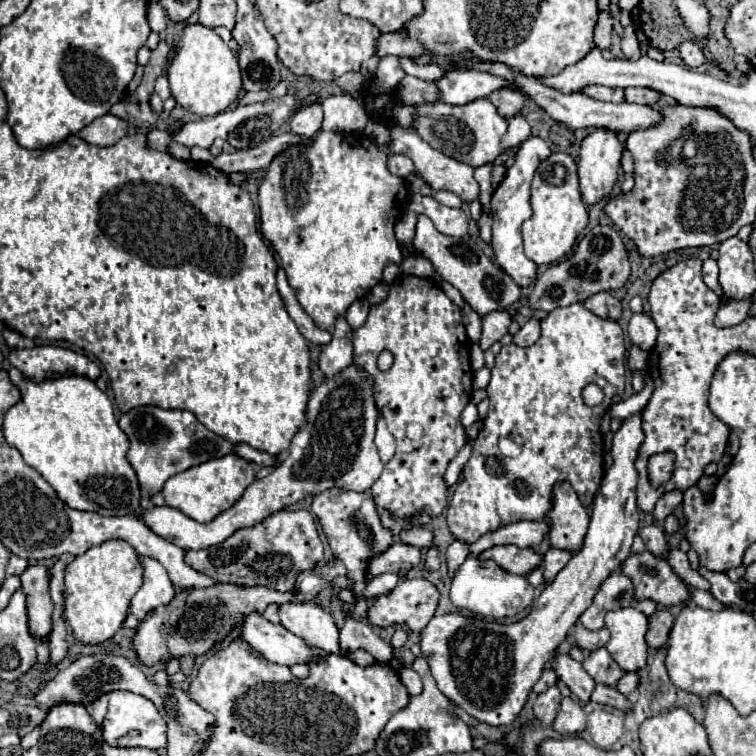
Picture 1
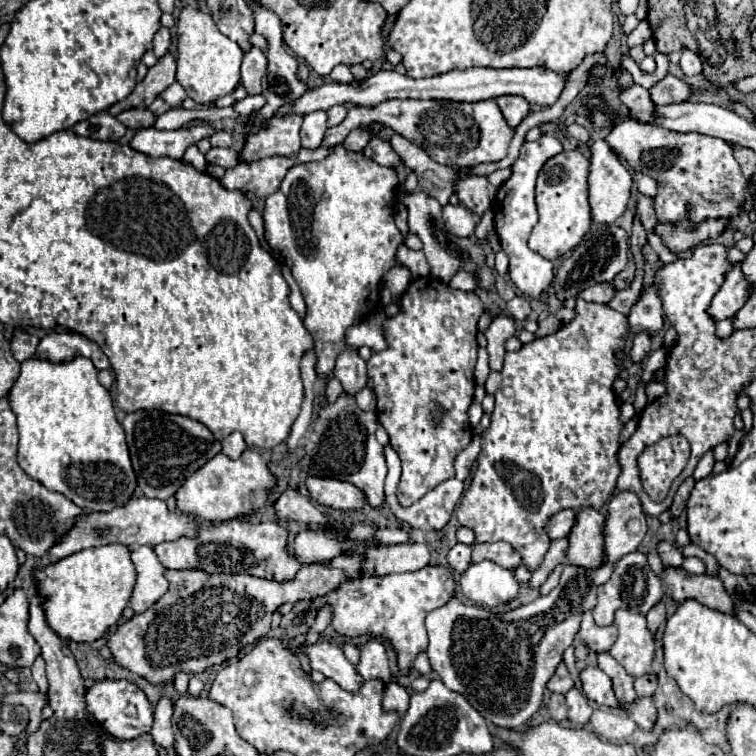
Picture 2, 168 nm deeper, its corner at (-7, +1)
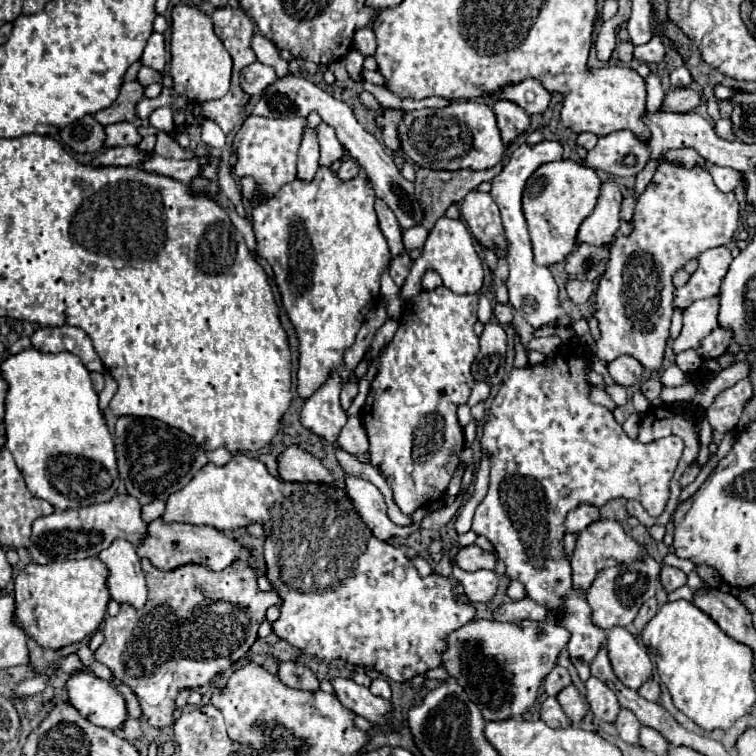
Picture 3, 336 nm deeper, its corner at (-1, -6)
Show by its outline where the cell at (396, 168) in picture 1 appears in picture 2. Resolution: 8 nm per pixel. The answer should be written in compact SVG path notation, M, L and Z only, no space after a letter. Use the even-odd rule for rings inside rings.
M371 137L371 141L363 149L363 155L385 167L395 167L399 163L399 157L393 147L387 141L381 141L379 137Z

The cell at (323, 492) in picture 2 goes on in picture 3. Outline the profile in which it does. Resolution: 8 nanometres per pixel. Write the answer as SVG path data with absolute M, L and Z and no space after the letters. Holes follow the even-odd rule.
M289 446L279 458L279 474L285 482L313 482L333 486L331 472L317 460L297 446Z

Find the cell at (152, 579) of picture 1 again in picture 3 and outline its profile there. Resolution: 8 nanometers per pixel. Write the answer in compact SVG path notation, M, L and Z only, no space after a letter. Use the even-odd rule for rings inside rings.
M115 540L97 558L109 568L111 598L119 604L143 608L147 602L147 584L135 546L127 540Z

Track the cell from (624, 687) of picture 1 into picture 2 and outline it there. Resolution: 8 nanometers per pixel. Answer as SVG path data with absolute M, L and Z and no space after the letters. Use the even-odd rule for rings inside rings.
M643 675L635 679L635 691L639 697L653 697L657 691L657 677L655 675Z

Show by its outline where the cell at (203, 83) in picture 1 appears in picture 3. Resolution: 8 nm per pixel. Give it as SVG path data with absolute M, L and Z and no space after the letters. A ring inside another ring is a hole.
M175 6L171 24L171 64L169 76L173 78L175 92L187 102L209 102L223 98L229 92L233 60L221 40L213 32L213 24L207 14L193 6Z

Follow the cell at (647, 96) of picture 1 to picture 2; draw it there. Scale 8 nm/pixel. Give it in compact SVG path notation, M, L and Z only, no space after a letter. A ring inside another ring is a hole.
M667 75L659 83L655 83L649 89L649 93L651 93L651 99L655 105L671 105L671 103L687 101L693 95L693 89L685 81L673 77L673 75Z

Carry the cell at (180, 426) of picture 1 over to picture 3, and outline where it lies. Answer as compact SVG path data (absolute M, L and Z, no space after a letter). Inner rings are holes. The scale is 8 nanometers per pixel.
M121 416L115 424L115 452L119 460L119 476L125 482L127 494L141 504L167 500L207 464L205 450L191 436L153 418Z

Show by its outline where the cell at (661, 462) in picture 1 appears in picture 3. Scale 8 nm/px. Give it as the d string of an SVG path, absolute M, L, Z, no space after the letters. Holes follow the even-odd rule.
M565 342L545 364L527 364L511 370L489 406L483 436L479 440L481 452L491 460L491 476L489 492L477 506L473 518L473 532L485 536L493 544L507 566L507 576L525 586L527 598L533 598L547 608L565 604L561 624L571 632L567 650L571 658L581 658L583 662L591 662L607 644L607 638L605 630L593 626L589 604L573 592L571 566L563 556L563 518L581 504L601 508L613 498L633 498L641 502L651 516L659 516L669 500L669 480L683 454L683 440L677 436L659 438L649 444L631 440L605 406L591 402L589 368L589 350L581 342Z

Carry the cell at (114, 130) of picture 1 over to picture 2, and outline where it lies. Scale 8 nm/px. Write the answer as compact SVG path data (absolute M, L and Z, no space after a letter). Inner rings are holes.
M107 111L95 113L85 121L79 121L73 125L73 129L77 135L81 137L89 137L89 139L99 139L99 141L117 141L125 135L125 125L121 125L113 115L109 115Z

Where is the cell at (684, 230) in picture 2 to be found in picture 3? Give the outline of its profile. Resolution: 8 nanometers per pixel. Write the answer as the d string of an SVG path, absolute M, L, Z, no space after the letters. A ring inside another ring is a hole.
M661 162L655 170L653 180L647 184L645 192L641 194L635 216L633 216L633 232L629 238L617 236L611 248L609 268L605 276L599 280L599 288L595 292L595 316L599 320L601 340L597 340L595 356L603 366L609 366L617 356L631 354L637 358L645 368L659 370L663 362L663 352L669 340L669 326L673 316L673 282L671 276L679 270L687 260L697 258L701 252L727 244L739 222L739 204L735 194L723 194L711 180L709 172L701 168L687 170L685 166Z

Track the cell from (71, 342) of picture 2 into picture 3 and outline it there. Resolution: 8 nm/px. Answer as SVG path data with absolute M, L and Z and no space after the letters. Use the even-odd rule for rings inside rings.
M59 326L59 328L39 328L31 336L33 348L45 354L59 354L59 352L71 352L75 354L89 372L105 372L105 366L101 358L97 356L91 338L81 330L73 326Z

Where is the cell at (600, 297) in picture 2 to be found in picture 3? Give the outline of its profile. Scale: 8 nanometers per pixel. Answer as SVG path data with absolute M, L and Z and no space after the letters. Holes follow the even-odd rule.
M569 280L567 282L567 294L573 304L585 304L595 294L595 286L587 280Z

